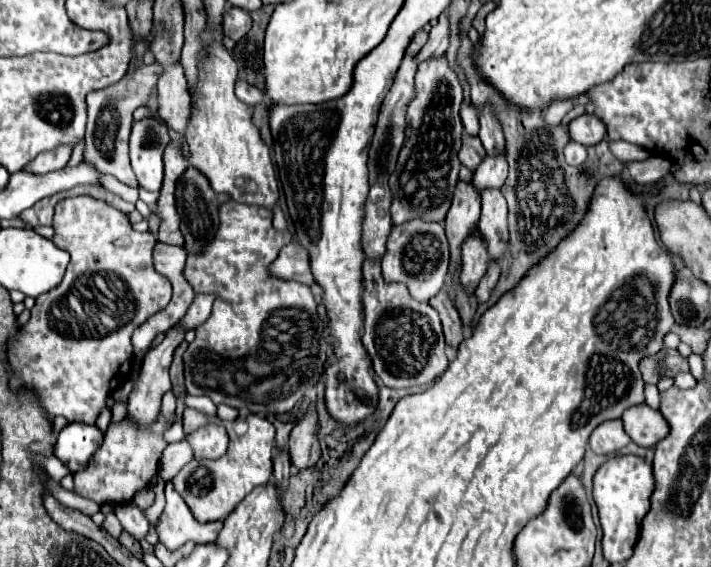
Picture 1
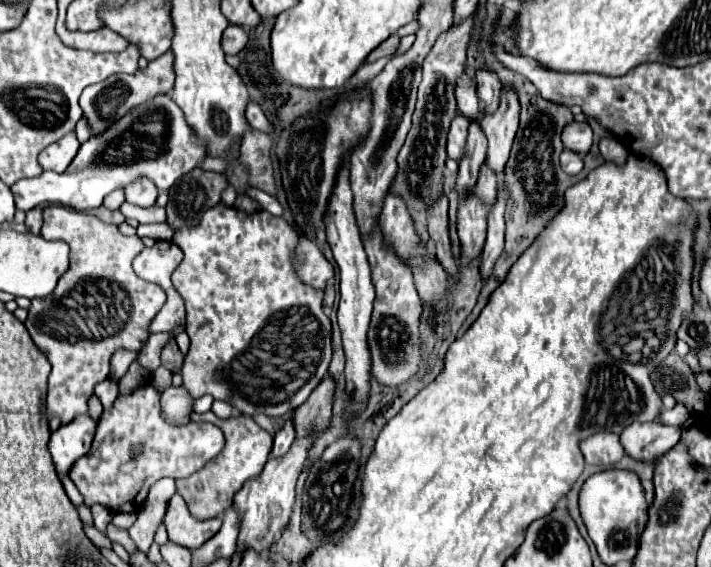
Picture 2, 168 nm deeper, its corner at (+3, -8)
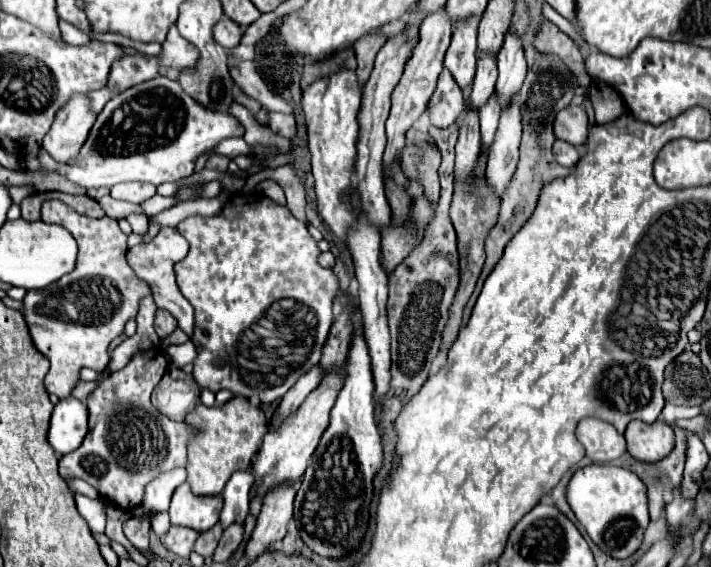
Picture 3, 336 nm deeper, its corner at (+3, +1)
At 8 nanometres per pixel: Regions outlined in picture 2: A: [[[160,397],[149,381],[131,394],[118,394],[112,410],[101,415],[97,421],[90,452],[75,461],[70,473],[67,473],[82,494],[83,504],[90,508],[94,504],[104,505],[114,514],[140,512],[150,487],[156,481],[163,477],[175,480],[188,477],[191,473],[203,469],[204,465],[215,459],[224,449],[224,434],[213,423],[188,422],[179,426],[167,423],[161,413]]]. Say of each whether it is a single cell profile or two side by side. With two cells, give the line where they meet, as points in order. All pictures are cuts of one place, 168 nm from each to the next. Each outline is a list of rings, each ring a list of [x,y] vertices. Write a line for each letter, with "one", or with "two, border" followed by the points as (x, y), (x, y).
A: one

